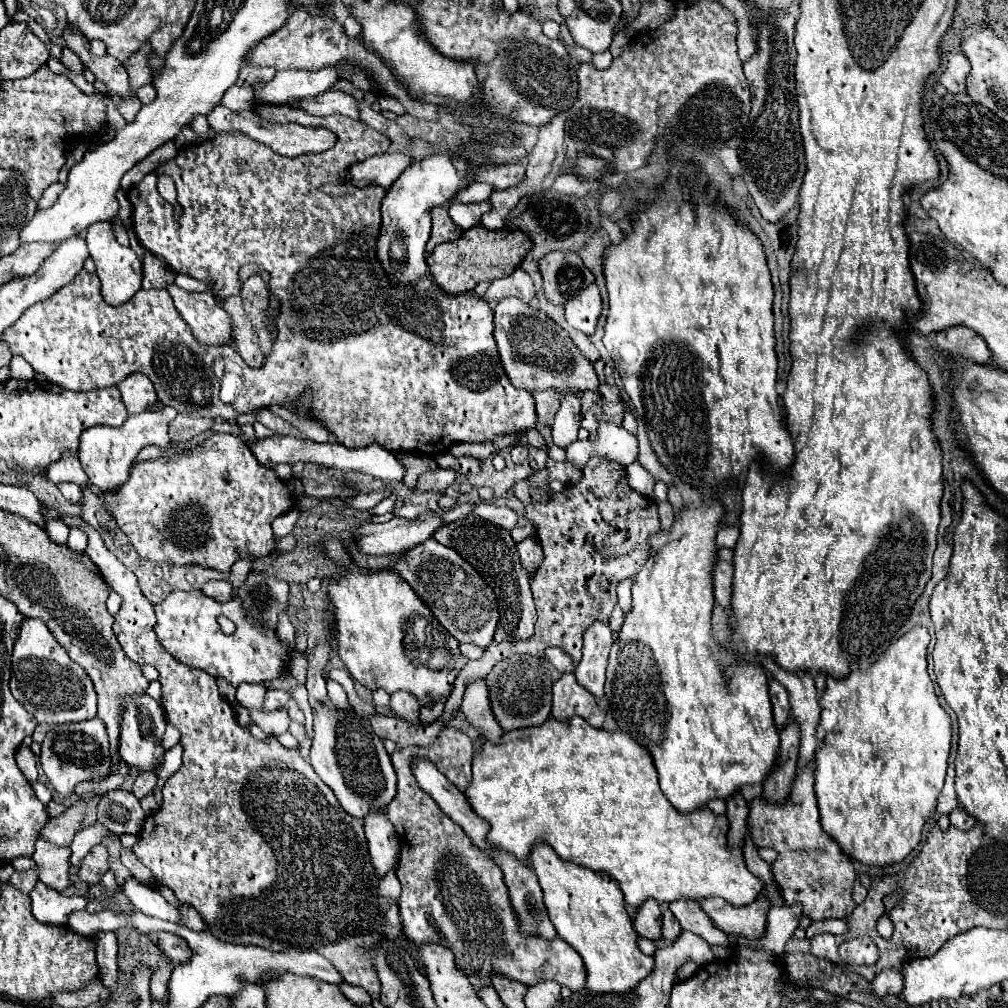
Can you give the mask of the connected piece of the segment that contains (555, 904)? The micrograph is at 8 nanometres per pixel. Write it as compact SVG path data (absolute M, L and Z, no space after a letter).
M537 841L529 855L545 895L545 907L563 941L583 957L589 991L631 991L655 967L655 959L637 949L637 933L625 911L623 893L607 873L559 859L551 845Z

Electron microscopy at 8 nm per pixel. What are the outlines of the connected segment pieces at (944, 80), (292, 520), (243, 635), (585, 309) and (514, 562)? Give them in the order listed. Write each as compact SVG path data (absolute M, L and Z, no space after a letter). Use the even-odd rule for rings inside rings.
M953 51L947 55L947 69L939 81L941 85L947 87L949 93L963 93L967 75L969 75L969 59L963 53Z
M291 509L291 511L287 511L285 515L279 515L279 517L273 521L273 533L275 533L275 537L285 537L285 535L289 535L289 533L293 531L297 519L299 519L299 511L297 511L297 509Z
M173 591L165 601L155 605L155 633L157 641L169 655L181 661L187 667L207 671L213 677L221 677L233 687L241 683L265 683L281 677L289 671L291 651L277 637L275 629L269 629L255 619L249 619L239 597L219 603L211 597L205 597L201 591ZM219 615L227 615L235 623L235 631L225 635L217 623Z
M591 285L565 303L567 323L587 335L593 335L597 319L601 315L601 307L603 305L601 305L599 289L595 285Z
M469 515L465 519L445 523L445 527L439 527L433 533L433 539L443 543L445 547L455 549L467 563L471 563L477 569L477 573L485 579L485 583L493 587L499 605L499 623L493 643L501 643L505 639L527 639L529 635L533 635L537 613L529 589L529 573L521 563L521 557L509 531L493 525L491 521Z

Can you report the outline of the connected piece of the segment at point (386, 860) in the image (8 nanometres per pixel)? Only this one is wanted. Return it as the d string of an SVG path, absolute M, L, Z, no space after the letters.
M371 811L363 819L365 835L369 841L369 853L379 877L383 877L399 861L399 841L393 823L381 811Z

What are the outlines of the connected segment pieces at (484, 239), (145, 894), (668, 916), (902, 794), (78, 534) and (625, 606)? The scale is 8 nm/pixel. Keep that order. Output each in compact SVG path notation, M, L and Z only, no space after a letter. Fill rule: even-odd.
M477 225L467 229L461 239L439 245L433 251L433 255L427 259L427 265L429 265L429 273L433 275L439 287L443 287L451 295L463 295L467 291L473 291L475 285L481 281L487 281L487 279L495 281L499 277L509 275L513 269L521 265L529 247L533 247L533 241L521 229L491 231L491 229L485 229L483 225Z
M127 879L123 883L123 891L137 911L141 911L149 917L157 917L157 919L165 919L165 921L181 925L181 915L179 915L177 907L167 903L165 897L161 897L153 887L143 885L137 879Z
M665 909L665 911L663 911L663 937L675 941L675 939L679 937L679 933L681 933L679 921L675 919L675 915L673 915L669 909Z
M925 627L909 629L895 643L891 643L887 651L867 671L851 671L841 679L827 675L827 689L819 701L821 719L816 729L819 747L815 751L815 793L821 811L821 825L825 827L825 831L829 831L829 835L833 835L833 839L837 839L837 843L845 853L867 865L891 865L903 861L905 855L909 855L909 851L921 841L921 829L929 819L929 815L933 813L937 805L937 795L943 789L947 759L951 751L951 719L939 705L939 699L933 689L933 681L927 673L927 645L929 645L929 631Z
M71 529L71 535L69 535L69 543L67 543L67 546L77 551L77 553L81 553L81 551L85 551L85 543L87 543L85 533L83 533L81 529Z
M625 579L617 585L617 595L619 595L619 607L623 609L623 613L627 613L631 609L631 585L633 579Z

